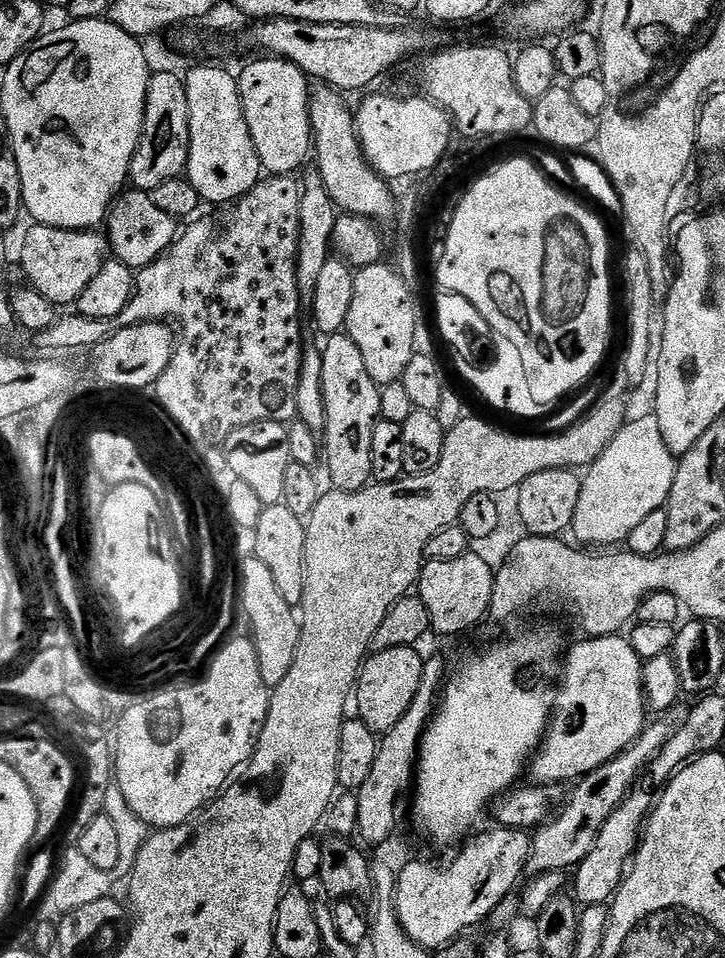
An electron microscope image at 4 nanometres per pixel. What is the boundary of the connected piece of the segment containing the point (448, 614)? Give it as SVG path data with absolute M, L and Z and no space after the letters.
M469 550L464 553L462 558L454 558L451 562L434 562L433 560L429 560L425 563L424 567L420 569L418 595L428 611L428 622L433 633L437 632L440 636L460 636L463 632L470 631L471 628L483 618L483 616L487 617L489 615L492 606L492 591L494 590L494 568L493 565L488 565L482 557L475 556L474 552L475 551Z

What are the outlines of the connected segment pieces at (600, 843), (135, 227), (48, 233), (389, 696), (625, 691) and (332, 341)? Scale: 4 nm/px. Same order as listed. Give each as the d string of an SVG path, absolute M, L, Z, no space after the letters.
M633 790L628 797L606 818L606 826L598 834L590 854L575 869L576 892L574 896L581 905L607 905L620 888L620 881L626 875L626 865L631 861L637 844L640 843L642 829L654 804L654 796L648 792Z
M135 190L125 191L116 197L106 221L110 252L115 259L133 270L145 268L166 251L178 235L178 221L154 206L151 195Z
M36 224L24 236L20 260L27 283L36 288L38 294L50 298L50 302L57 306L72 306L88 289L94 274L98 274L100 267L105 264L106 240L96 230L71 232L65 228L48 228L45 224Z
M415 647L395 648L372 652L365 659L354 689L354 712L371 732L383 734L394 726L410 710L410 702L414 702L414 694L418 694L418 686L422 682L425 657L416 653Z
M617 634L615 636L597 636L595 638L581 639L581 644L576 644L563 657L564 673L560 676L560 689L556 692L556 700L554 696L554 707L550 712L550 719L548 722L548 731L544 733L544 739L539 748L536 749L530 761L530 776L532 776L537 785L540 786L564 786L564 783L575 782L581 776L588 776L599 767L605 766L614 758L618 758L628 747L630 747L636 739L644 732L646 727L646 705L644 702L644 669L640 655L634 650L631 639L625 638L623 635Z
M332 334L327 337L328 345L323 345L322 355L324 361L322 362L322 390L324 391L324 415L326 417L322 431L322 448L326 453L326 460L328 456L328 472L332 475L333 489L342 492L359 492L361 488L365 487L372 480L372 471L370 470L370 434L374 430L376 421L381 419L380 414L380 388L370 378L370 374L366 370L366 362L362 362L362 352L358 350L358 346L354 346L354 342L347 336L347 334Z

